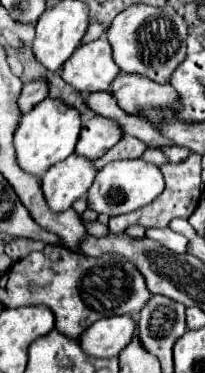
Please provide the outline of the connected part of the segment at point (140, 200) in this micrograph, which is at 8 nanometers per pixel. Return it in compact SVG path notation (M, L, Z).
M122 159L108 163L102 171L98 171L92 187L88 189L88 207L96 213L124 215L148 205L164 191L164 177L160 167L146 163L144 159Z

